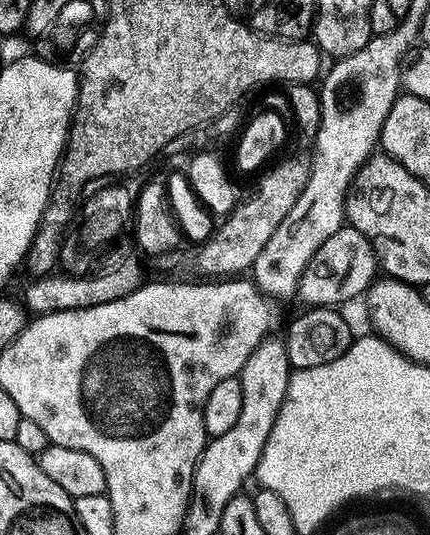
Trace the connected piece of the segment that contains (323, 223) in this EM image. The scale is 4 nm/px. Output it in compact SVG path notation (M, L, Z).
M392 33L376 34L359 51L351 55L334 60L333 66L324 74L319 85L319 96L321 103L321 125L317 129L315 143L317 150L313 153L309 178L299 195L295 199L295 207L287 211L287 219L275 227L271 239L267 239L267 247L259 251L251 270L252 280L262 293L273 297L285 297L296 294L297 285L301 281L301 276L305 270L305 264L346 224L345 220L345 194L348 193L350 185L353 184L353 175L373 156L378 148L381 139L381 128L391 111L391 107L402 92L402 65L399 57L401 55L401 41L397 35Z

